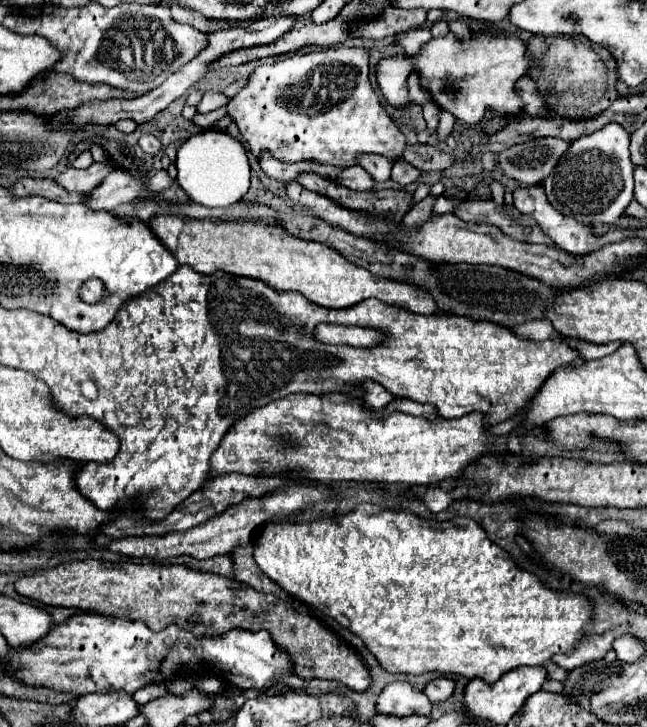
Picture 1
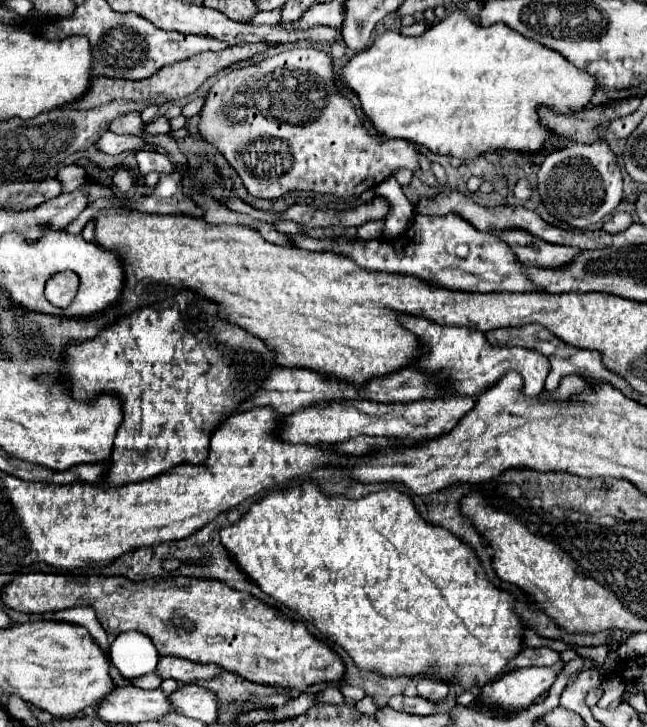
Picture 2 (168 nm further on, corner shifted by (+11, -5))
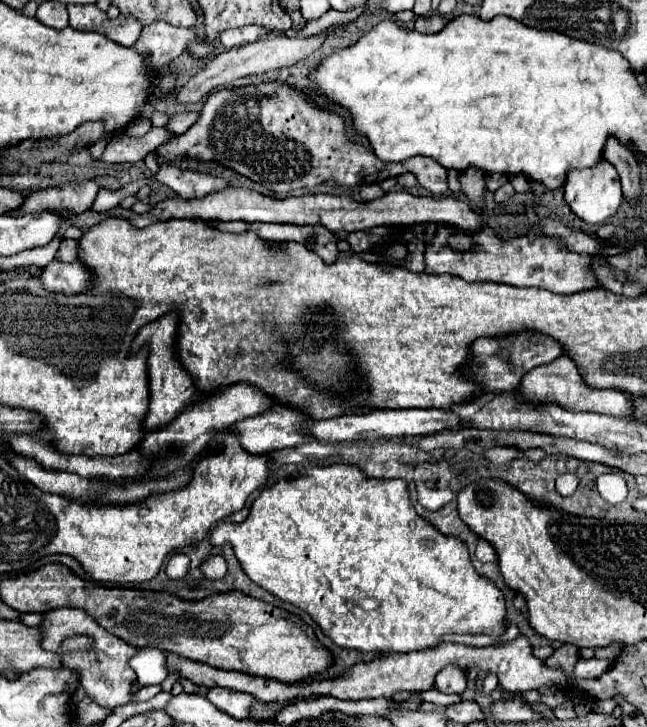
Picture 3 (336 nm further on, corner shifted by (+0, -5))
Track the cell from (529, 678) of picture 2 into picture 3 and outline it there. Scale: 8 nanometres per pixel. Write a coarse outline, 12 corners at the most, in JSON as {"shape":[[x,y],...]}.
{"shape":[[579,658],[575,678],[599,678],[609,670],[609,660]]}

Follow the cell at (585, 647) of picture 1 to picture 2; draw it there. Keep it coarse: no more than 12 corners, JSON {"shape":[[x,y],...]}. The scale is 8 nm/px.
{"shape":[[524,648],[508,672],[552,666],[560,660],[552,648]]}

